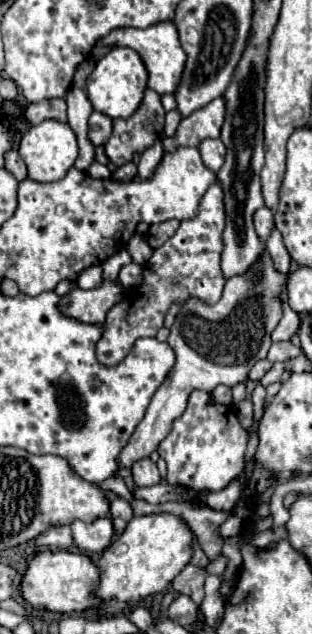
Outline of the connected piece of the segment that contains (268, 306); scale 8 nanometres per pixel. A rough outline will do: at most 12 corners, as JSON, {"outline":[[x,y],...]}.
{"outline":[[263,250],[219,302],[185,300],[175,366],[119,458],[157,450],[191,392],[233,388],[269,352],[285,274]]}

